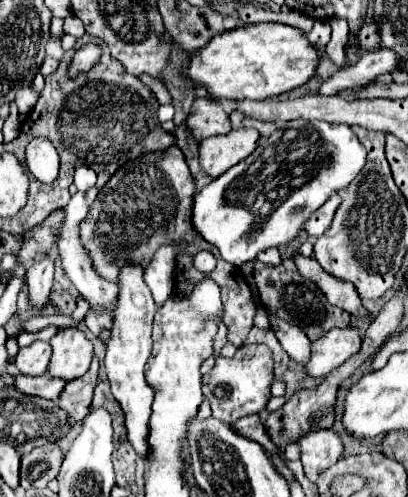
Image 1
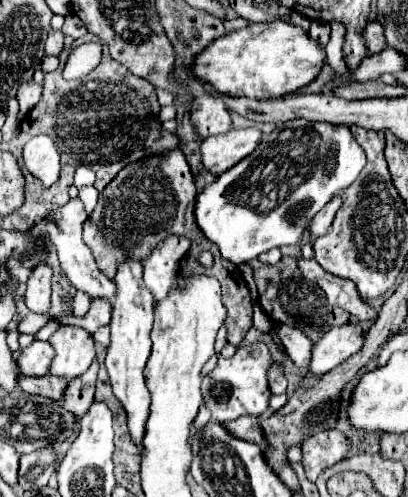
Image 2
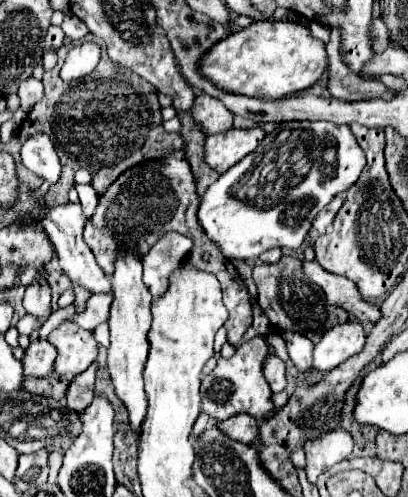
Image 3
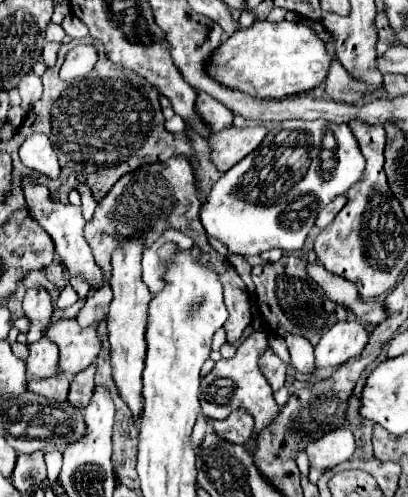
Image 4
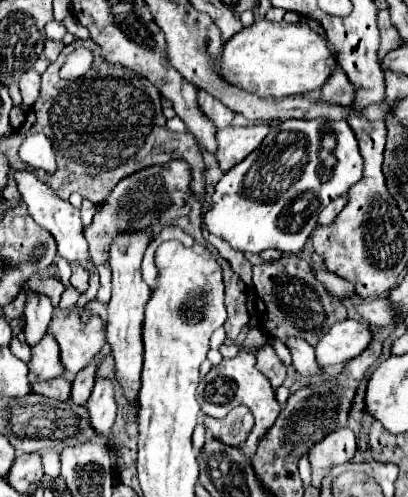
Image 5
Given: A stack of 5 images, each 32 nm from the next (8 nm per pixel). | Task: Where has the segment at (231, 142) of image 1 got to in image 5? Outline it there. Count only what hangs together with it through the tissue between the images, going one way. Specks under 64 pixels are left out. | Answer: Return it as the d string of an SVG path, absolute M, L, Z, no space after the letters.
M254 124L254 126L228 126L218 130L216 138L220 142L220 152L216 154L218 164L224 172L234 168L242 162L250 152L254 152L260 142L270 132L268 124Z

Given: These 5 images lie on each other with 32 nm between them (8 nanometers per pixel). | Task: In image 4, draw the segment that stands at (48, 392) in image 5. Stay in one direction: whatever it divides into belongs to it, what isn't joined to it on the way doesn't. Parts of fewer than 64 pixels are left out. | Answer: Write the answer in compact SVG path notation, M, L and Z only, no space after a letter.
M58 374L56 378L48 378L48 380L30 380L28 382L28 390L40 396L46 396L50 400L56 402L64 402L68 398L68 390L70 390L70 382L66 376Z

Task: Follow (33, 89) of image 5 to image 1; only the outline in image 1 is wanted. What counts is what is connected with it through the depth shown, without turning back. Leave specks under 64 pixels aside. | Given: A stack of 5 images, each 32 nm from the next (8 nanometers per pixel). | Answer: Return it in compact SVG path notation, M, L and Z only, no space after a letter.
M32 84L30 86L22 86L20 92L16 94L16 104L18 104L20 114L28 114L36 106L38 98L40 98L40 92Z

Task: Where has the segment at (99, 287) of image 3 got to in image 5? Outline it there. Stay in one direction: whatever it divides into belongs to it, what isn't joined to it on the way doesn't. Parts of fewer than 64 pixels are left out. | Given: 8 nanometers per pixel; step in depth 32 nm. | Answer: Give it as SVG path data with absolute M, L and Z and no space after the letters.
M26 168L26 170L16 170L16 172L14 172L14 180L16 180L16 186L18 186L18 192L20 192L22 200L24 200L26 206L28 206L30 216L36 220L36 224L40 224L42 228L46 228L48 232L52 232L52 236L56 238L58 256L64 256L68 262L76 260L76 262L80 262L80 264L88 270L90 254L88 254L88 244L86 244L84 234L82 234L80 210L74 208L68 200L64 202L62 198L58 198L56 192L52 192L52 188L50 188L48 184L40 182L40 178L36 176L36 172L30 170L30 168Z

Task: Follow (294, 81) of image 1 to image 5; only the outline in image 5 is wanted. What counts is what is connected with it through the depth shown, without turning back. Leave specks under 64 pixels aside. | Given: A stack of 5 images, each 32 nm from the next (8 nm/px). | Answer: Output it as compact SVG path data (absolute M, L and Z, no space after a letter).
M258 20L244 28L224 44L218 72L222 76L258 96L284 98L314 92L324 86L330 74L338 68L338 54L328 48L326 38L310 30L306 22L268 22Z

